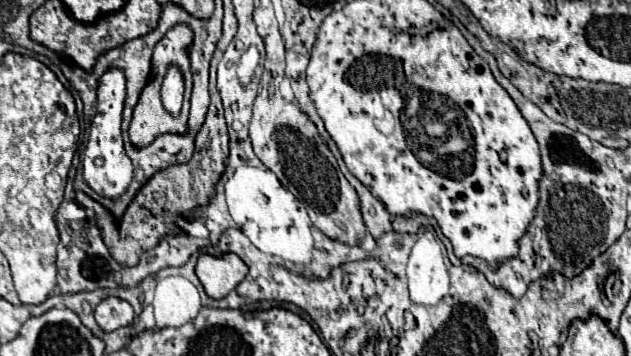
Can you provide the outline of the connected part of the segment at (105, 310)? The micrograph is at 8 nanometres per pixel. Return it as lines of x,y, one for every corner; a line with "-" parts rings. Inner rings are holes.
106,298
104,302
98,304
94,318
98,322
98,326
104,332
114,332
118,328
124,326
132,326
134,324
134,310
128,302
118,300
118,298

